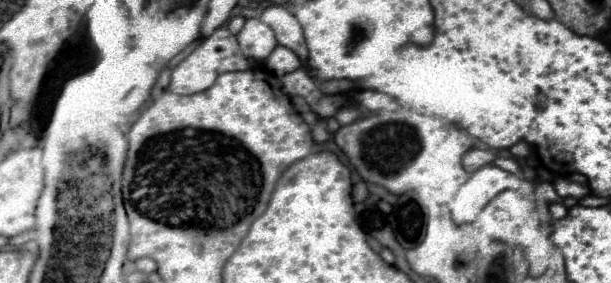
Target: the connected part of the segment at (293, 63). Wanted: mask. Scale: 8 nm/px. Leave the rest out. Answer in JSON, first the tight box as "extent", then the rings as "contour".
{"extent":[266,46,302,76],"contour":[[[276,46],[274,52],[266,58],[266,68],[276,74],[276,76],[284,76],[288,72],[294,72],[302,66],[300,58],[290,52],[290,48],[282,48],[282,46]]]}

